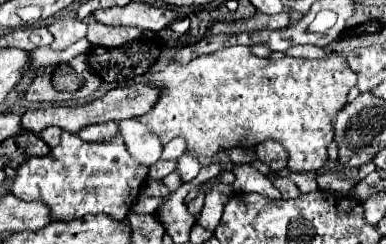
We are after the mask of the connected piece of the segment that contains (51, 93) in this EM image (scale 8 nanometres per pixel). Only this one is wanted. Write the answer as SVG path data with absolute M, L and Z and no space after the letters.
M47 71L47 73L39 75L39 77L33 81L33 85L29 87L25 99L29 99L29 101L53 101L53 103L61 103L61 101L65 99L65 93L61 93L61 91L57 91L57 89L53 87L51 73Z

